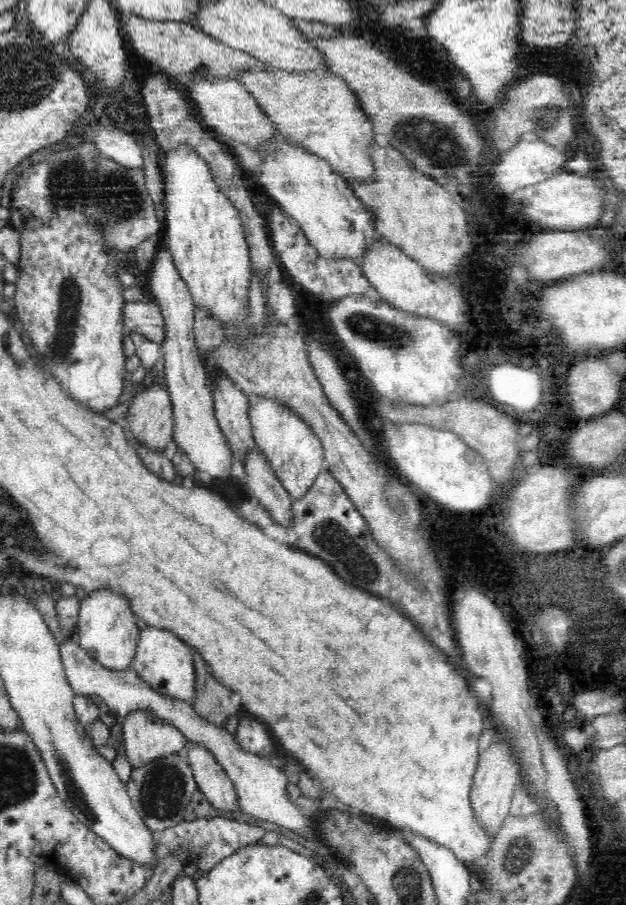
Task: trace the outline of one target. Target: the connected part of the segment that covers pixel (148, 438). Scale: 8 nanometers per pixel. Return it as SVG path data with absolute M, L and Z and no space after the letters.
M147 383L144 390L139 392L130 402L131 406L126 414L128 429L132 432L137 441L142 441L154 449L164 451L166 445L173 440L173 406L170 398L168 385L152 385Z

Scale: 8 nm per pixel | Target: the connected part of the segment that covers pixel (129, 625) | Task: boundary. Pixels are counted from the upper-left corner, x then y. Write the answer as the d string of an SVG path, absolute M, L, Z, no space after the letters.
M109 588L91 592L82 600L76 634L80 646L91 657L110 670L128 670L135 657L141 630L136 624L138 616L130 606L130 598Z

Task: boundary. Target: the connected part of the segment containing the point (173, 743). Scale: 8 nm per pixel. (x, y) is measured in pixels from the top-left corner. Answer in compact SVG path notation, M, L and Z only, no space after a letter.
M150 709L130 711L123 720L123 733L125 755L132 768L159 756L183 753L188 742L176 725Z

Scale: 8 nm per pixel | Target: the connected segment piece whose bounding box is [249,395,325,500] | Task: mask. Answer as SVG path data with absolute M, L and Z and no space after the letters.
M272 395L253 397L249 417L256 447L264 451L291 499L300 498L312 486L320 472L321 462L325 459L324 445L320 437L301 414Z

